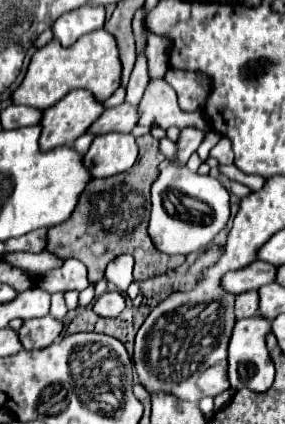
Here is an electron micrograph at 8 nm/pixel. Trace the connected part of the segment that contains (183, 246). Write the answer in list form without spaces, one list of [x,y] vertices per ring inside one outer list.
[[[161,139],[161,153],[167,157],[169,165],[151,185],[149,237],[155,247],[167,255],[189,255],[201,251],[229,221],[229,191],[219,179],[211,175],[203,177],[189,171],[187,165],[175,163],[177,145],[173,141]]]

